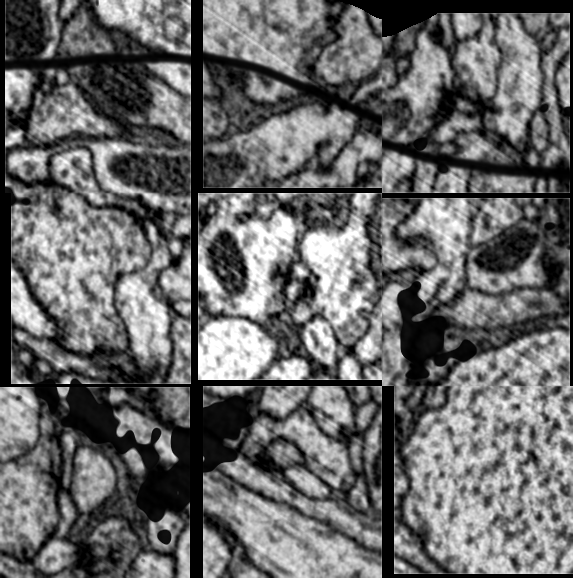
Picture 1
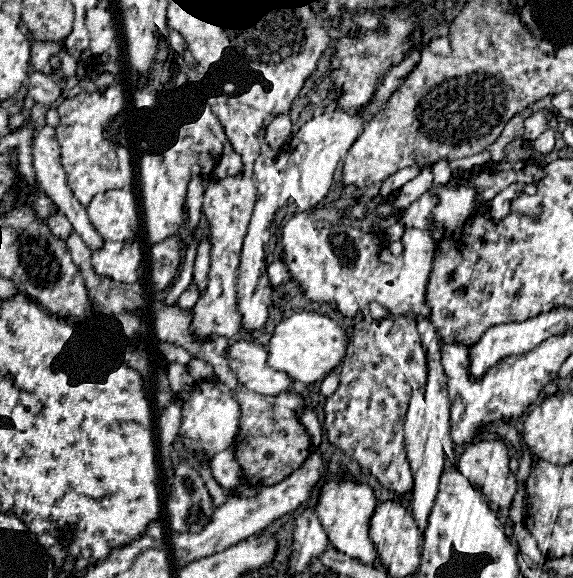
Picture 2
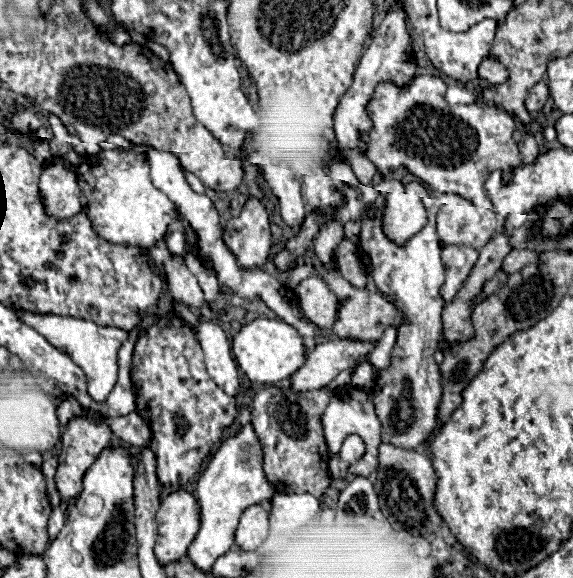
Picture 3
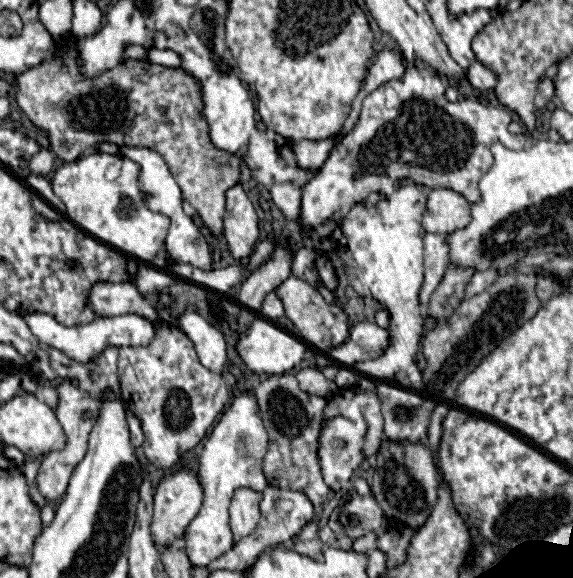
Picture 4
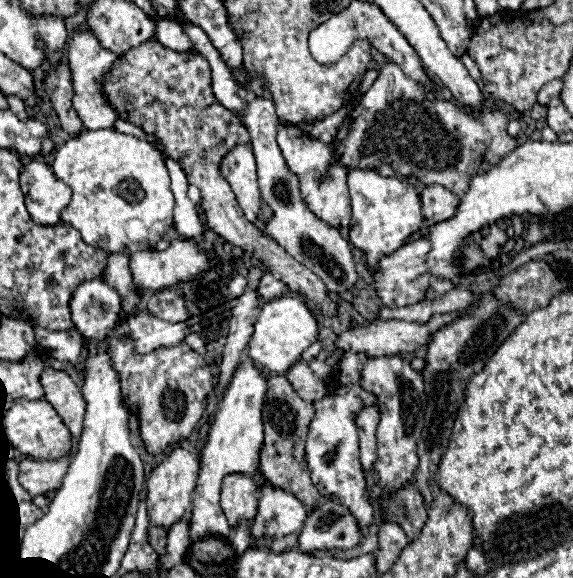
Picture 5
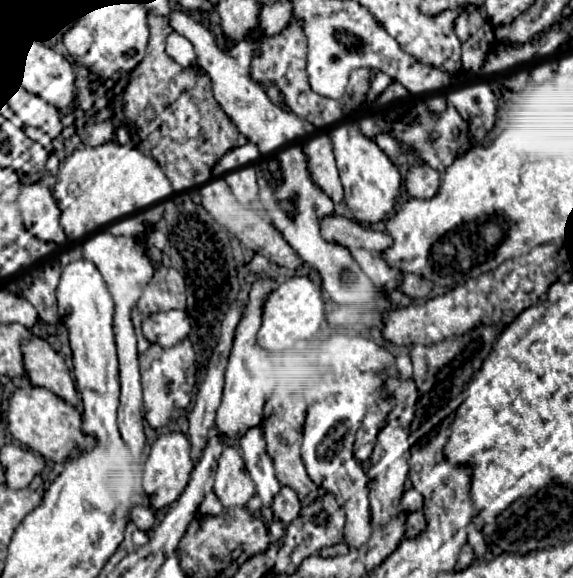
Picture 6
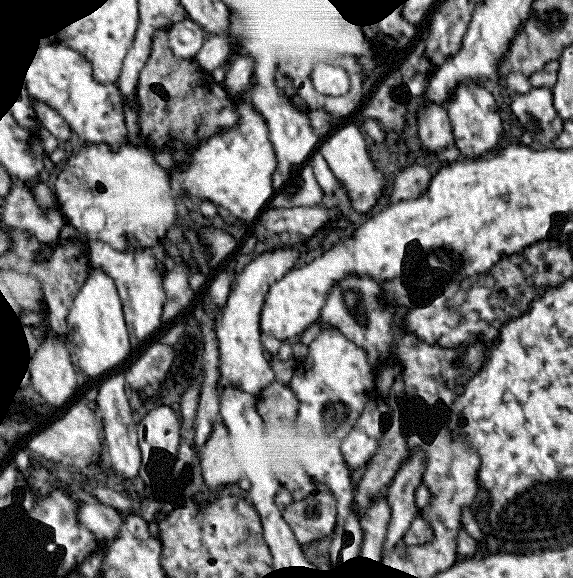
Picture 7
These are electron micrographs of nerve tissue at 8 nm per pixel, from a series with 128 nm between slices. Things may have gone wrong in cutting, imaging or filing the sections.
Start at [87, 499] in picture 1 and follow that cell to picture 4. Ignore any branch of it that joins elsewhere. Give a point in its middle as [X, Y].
[79, 414]

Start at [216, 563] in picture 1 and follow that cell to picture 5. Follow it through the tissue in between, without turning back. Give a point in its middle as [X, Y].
[236, 437]

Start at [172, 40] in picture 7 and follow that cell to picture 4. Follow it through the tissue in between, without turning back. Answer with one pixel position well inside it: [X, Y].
[167, 59]

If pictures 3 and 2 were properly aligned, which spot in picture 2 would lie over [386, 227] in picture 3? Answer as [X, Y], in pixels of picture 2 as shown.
[170, 220]

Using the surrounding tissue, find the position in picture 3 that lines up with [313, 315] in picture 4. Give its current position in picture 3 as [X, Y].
[328, 298]

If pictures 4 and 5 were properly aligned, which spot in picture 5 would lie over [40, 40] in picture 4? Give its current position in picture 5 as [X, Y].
[46, 23]

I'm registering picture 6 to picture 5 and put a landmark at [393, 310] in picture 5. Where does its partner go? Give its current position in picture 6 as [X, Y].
[389, 300]

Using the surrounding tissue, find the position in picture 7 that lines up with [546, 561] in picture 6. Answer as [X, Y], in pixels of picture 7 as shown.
[544, 561]

